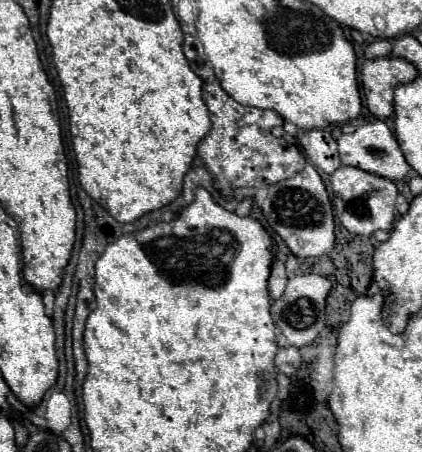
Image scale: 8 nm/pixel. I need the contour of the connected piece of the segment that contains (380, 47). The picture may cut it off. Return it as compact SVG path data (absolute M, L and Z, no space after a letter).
M380 40L374 46L368 46L366 50L366 58L376 58L376 56L384 56L390 50L390 40Z

